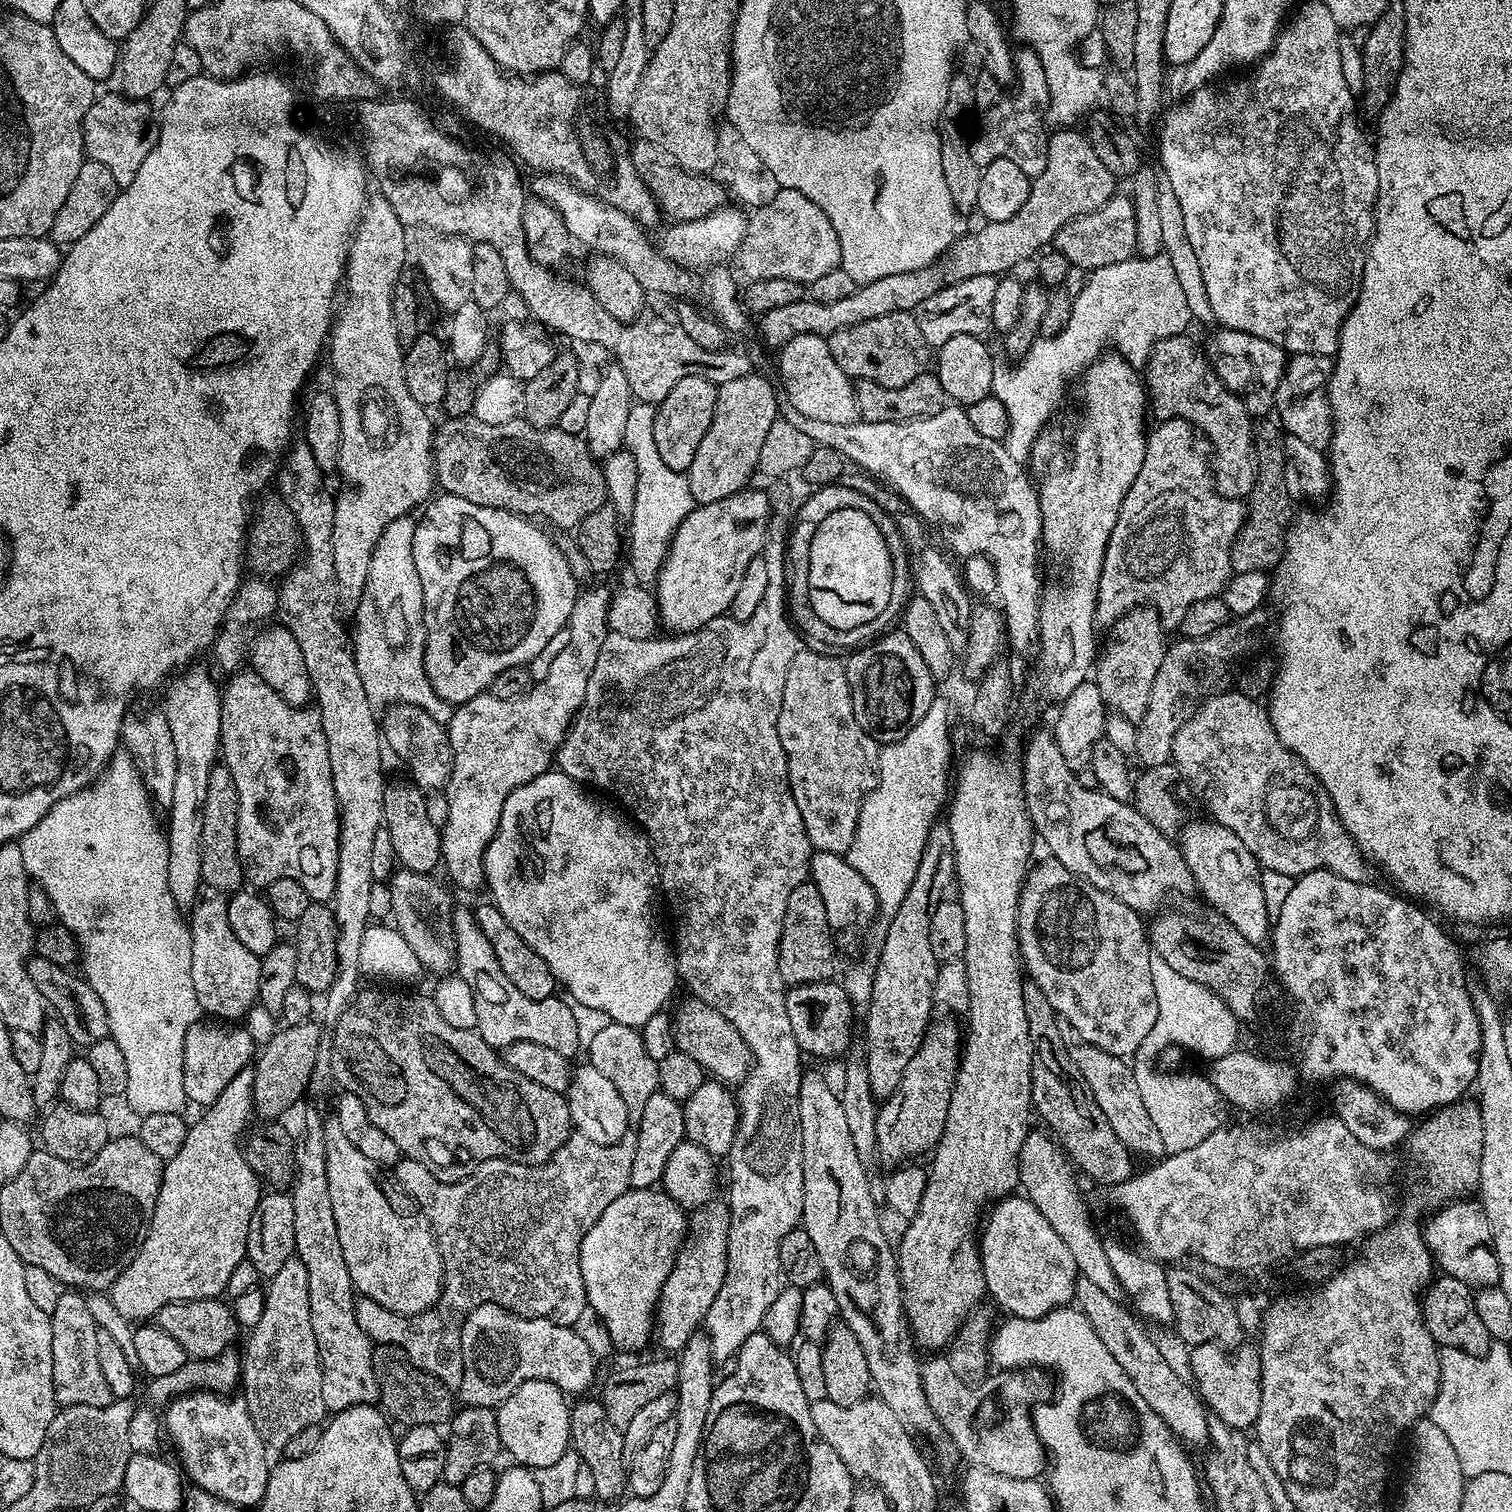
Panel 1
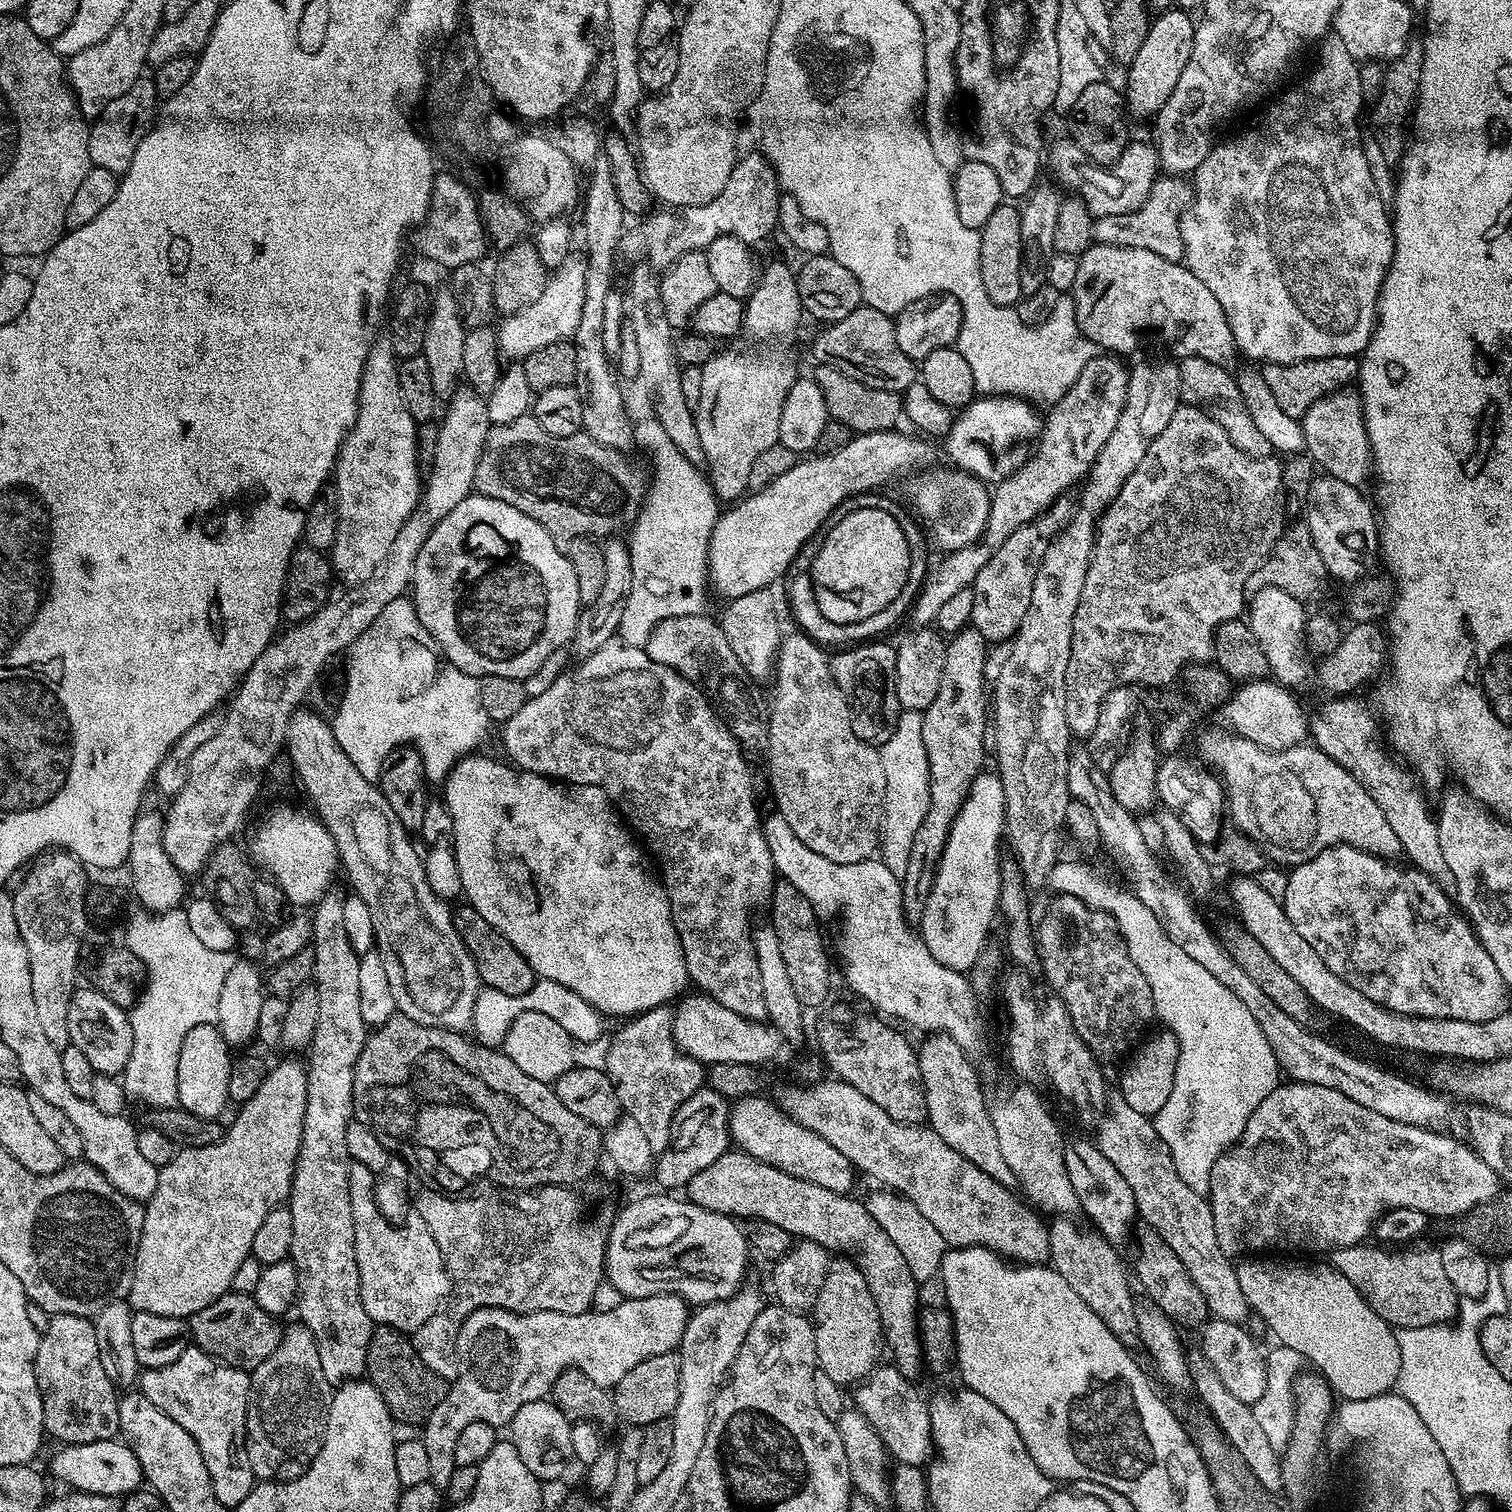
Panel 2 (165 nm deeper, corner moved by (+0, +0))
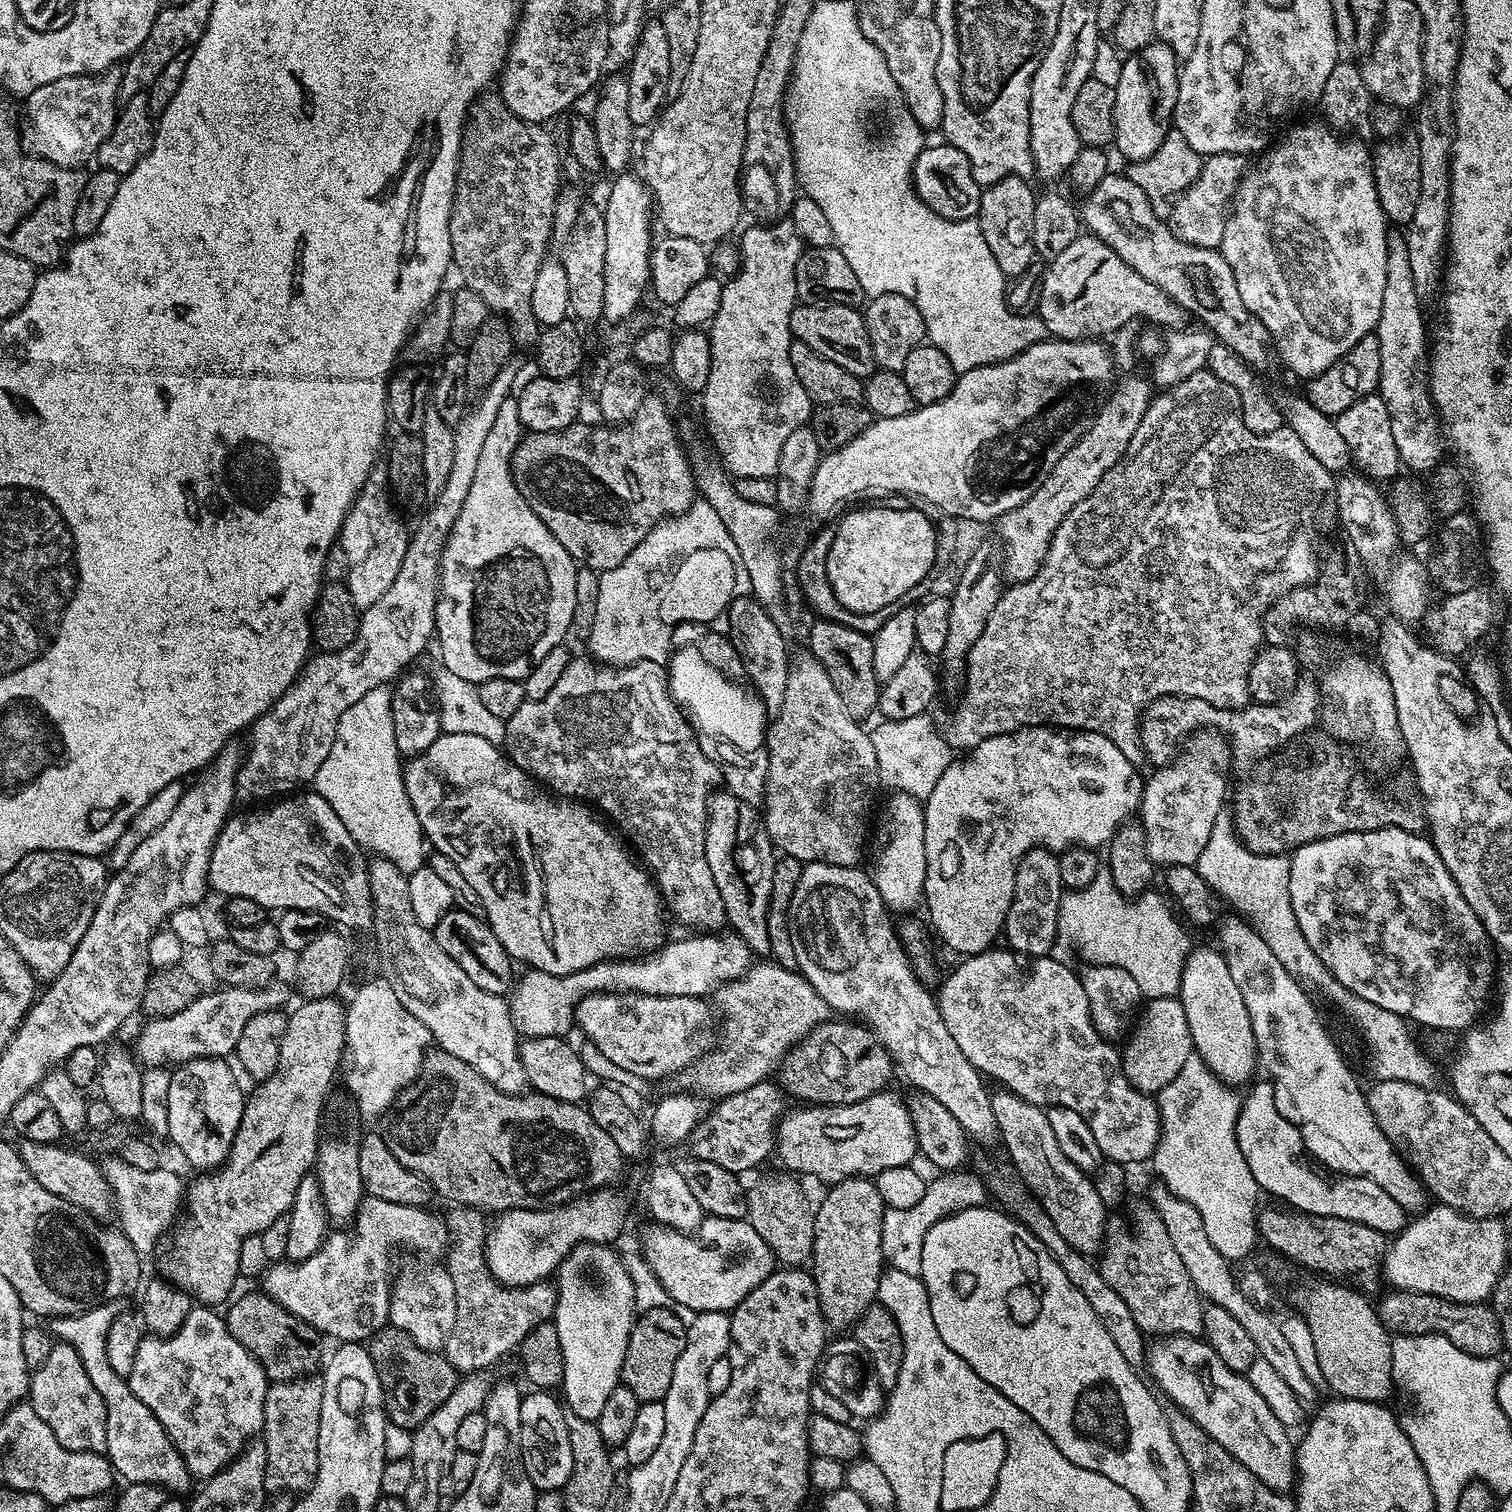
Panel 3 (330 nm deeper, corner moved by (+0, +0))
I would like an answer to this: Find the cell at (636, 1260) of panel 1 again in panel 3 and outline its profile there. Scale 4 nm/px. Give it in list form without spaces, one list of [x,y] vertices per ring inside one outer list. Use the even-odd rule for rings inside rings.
[[[708,1216],[691,1234],[657,1222],[649,1225],[642,1232],[644,1260],[665,1288],[669,1301],[692,1308],[693,1313],[737,1308],[778,1264],[762,1234],[747,1219]]]

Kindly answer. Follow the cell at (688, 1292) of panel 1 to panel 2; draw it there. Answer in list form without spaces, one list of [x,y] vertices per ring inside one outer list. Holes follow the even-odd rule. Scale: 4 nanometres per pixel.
[[[659,1292],[646,1298],[627,1298],[619,1301],[605,1312],[589,1310],[582,1314],[558,1314],[557,1312],[511,1312],[505,1308],[479,1308],[460,1324],[456,1343],[454,1379],[449,1383],[446,1398],[434,1406],[434,1410],[422,1425],[422,1441],[425,1444],[427,1461],[430,1462],[428,1479],[437,1488],[443,1489],[450,1482],[450,1474],[456,1469],[454,1442],[458,1434],[470,1422],[486,1422],[497,1426],[511,1425],[514,1414],[535,1400],[545,1399],[551,1393],[558,1374],[567,1368],[577,1368],[606,1389],[615,1388],[622,1378],[638,1362],[654,1358],[654,1354],[666,1354],[679,1349],[680,1339],[688,1325],[690,1304],[685,1297],[675,1292]]]

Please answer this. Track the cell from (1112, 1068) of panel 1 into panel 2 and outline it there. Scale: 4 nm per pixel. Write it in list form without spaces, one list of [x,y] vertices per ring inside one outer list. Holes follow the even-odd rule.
[[[1119,1094],[1113,1095],[1113,1100],[1111,1097],[1107,1101],[1106,1108],[1107,1111],[1103,1113],[1105,1116],[1101,1118],[1100,1125],[1096,1128],[1094,1143],[1102,1150],[1102,1154],[1106,1154],[1106,1158],[1110,1158],[1110,1162],[1114,1162],[1114,1170],[1118,1170],[1122,1178],[1126,1178],[1126,1186],[1130,1186],[1134,1194],[1139,1219],[1153,1227],[1165,1240],[1167,1246],[1174,1250],[1174,1254],[1182,1260],[1190,1278],[1205,1296],[1208,1311],[1215,1319],[1247,1325],[1250,1309],[1246,1302],[1246,1294],[1242,1294],[1242,1286],[1238,1286],[1235,1263],[1218,1246],[1218,1234],[1214,1230],[1212,1208],[1207,1199],[1199,1196],[1194,1190],[1190,1190],[1186,1182],[1182,1182],[1178,1170],[1174,1170],[1174,1162],[1170,1158],[1168,1147],[1162,1142],[1155,1123],[1149,1117],[1143,1116],[1137,1110],[1132,1110]]]

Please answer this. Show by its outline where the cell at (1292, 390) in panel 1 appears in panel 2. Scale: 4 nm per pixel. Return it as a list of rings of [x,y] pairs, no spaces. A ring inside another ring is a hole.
[[[1352,386],[1339,388],[1330,395],[1323,396],[1308,408],[1301,417],[1305,438],[1305,451],[1309,459],[1327,475],[1351,485],[1363,485],[1371,471],[1371,448],[1366,434],[1364,407],[1359,391]]]

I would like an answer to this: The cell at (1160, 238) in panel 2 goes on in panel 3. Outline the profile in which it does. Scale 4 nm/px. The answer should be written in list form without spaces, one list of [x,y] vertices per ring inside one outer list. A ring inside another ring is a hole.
[[[1214,154],[1201,163],[1196,180],[1173,203],[1170,227],[1176,237],[1199,248],[1219,249],[1226,213],[1246,168],[1244,162],[1244,156]]]

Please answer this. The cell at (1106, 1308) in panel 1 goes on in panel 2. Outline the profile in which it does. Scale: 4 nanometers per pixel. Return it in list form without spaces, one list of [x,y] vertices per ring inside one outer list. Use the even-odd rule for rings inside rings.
[[[1053,1217],[1048,1224],[1048,1262],[1098,1318],[1102,1318],[1119,1340],[1129,1348],[1139,1341],[1137,1305],[1132,1298],[1119,1249],[1095,1229],[1082,1228],[1071,1217]]]

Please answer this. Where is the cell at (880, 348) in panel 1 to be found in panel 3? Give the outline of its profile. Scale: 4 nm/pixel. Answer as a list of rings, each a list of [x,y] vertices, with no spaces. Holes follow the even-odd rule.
[[[800,302],[790,314],[790,330],[799,343],[810,346],[810,350],[814,350],[822,358],[830,358],[830,362],[838,362],[838,366],[842,366],[842,370],[850,374],[867,378],[877,371],[878,365],[872,356],[872,339],[868,336],[868,327],[859,307],[827,302]]]

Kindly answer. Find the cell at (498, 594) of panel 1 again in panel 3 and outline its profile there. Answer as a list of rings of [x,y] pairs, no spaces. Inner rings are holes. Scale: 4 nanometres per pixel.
[[[515,399],[502,402],[502,410],[492,431],[486,434],[470,494],[466,494],[462,514],[458,514],[458,522],[454,522],[454,530],[440,559],[440,595],[436,601],[435,635],[438,640],[440,636],[443,667],[477,686],[490,678],[523,680],[528,676],[534,665],[542,662],[554,646],[565,643],[576,601],[574,582],[577,561],[573,560],[562,542],[550,534],[542,518],[534,514],[512,477],[512,455],[526,435],[520,415],[516,412]],[[506,424],[512,427],[508,432],[500,432]]]

